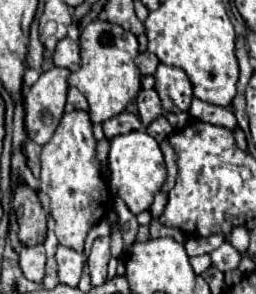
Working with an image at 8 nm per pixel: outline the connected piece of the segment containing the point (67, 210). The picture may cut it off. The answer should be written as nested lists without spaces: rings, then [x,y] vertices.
[[[86,111],[64,113],[56,133],[42,147],[40,163],[40,189],[50,197],[50,215],[56,219],[54,233],[62,245],[82,253],[88,231],[110,211],[110,195],[96,161],[96,139]]]

